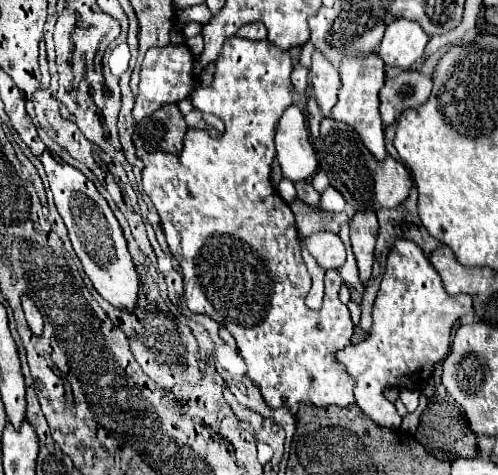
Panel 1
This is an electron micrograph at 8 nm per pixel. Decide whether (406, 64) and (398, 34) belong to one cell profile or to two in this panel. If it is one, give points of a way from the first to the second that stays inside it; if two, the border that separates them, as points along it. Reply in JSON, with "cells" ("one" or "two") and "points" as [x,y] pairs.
{"cells":"one","points":[[408,49]]}

